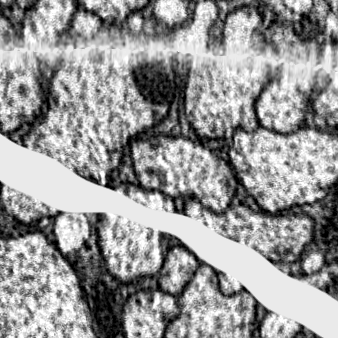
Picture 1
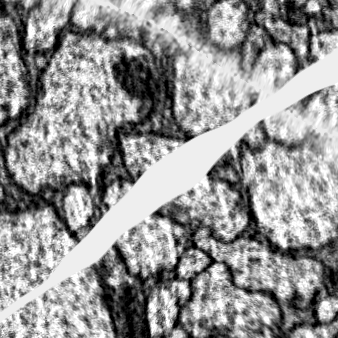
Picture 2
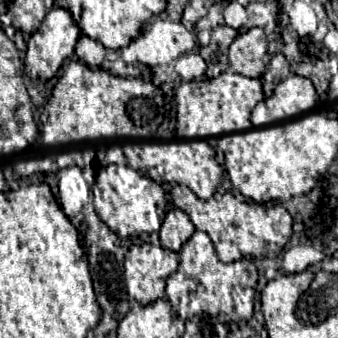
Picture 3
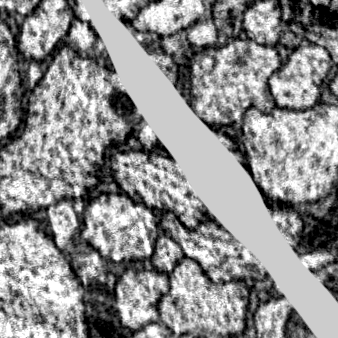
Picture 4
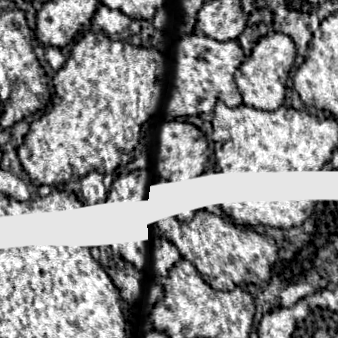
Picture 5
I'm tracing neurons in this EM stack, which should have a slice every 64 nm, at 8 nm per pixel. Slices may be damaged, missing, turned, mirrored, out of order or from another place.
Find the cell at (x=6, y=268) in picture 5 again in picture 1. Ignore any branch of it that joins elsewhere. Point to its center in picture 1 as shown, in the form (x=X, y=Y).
(x=27, y=314)

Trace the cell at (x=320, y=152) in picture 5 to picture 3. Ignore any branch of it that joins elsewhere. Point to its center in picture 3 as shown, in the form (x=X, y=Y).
(x=269, y=158)

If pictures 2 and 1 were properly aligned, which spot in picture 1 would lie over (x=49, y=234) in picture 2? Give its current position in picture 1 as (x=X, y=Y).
(x=41, y=253)

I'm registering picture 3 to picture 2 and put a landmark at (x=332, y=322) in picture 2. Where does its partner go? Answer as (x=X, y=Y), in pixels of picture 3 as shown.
(x=303, y=274)

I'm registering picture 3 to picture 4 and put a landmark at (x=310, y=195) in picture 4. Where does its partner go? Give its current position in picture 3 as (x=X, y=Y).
(x=295, y=191)

